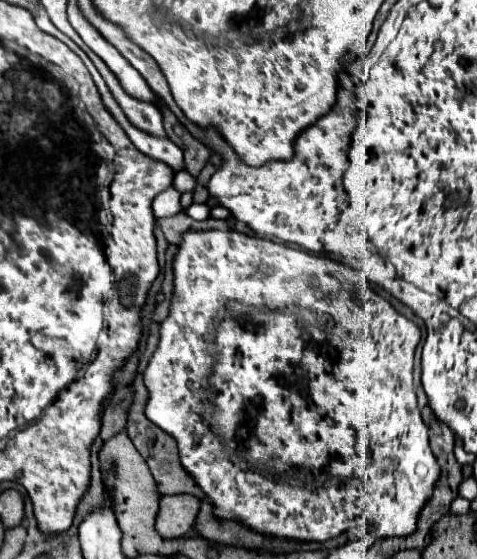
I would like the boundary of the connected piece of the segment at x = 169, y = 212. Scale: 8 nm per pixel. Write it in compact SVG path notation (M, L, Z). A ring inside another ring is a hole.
M167 188L165 192L161 192L155 200L153 200L153 212L157 218L167 218L167 216L175 216L177 212L181 212L181 204L179 204L181 194L175 188Z

